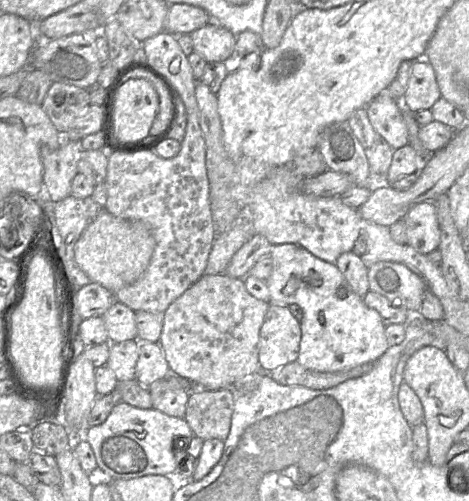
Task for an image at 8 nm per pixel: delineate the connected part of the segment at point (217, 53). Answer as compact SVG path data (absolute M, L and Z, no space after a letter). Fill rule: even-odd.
M209 22L190 36L194 52L207 62L224 62L234 56L236 35L216 22Z

